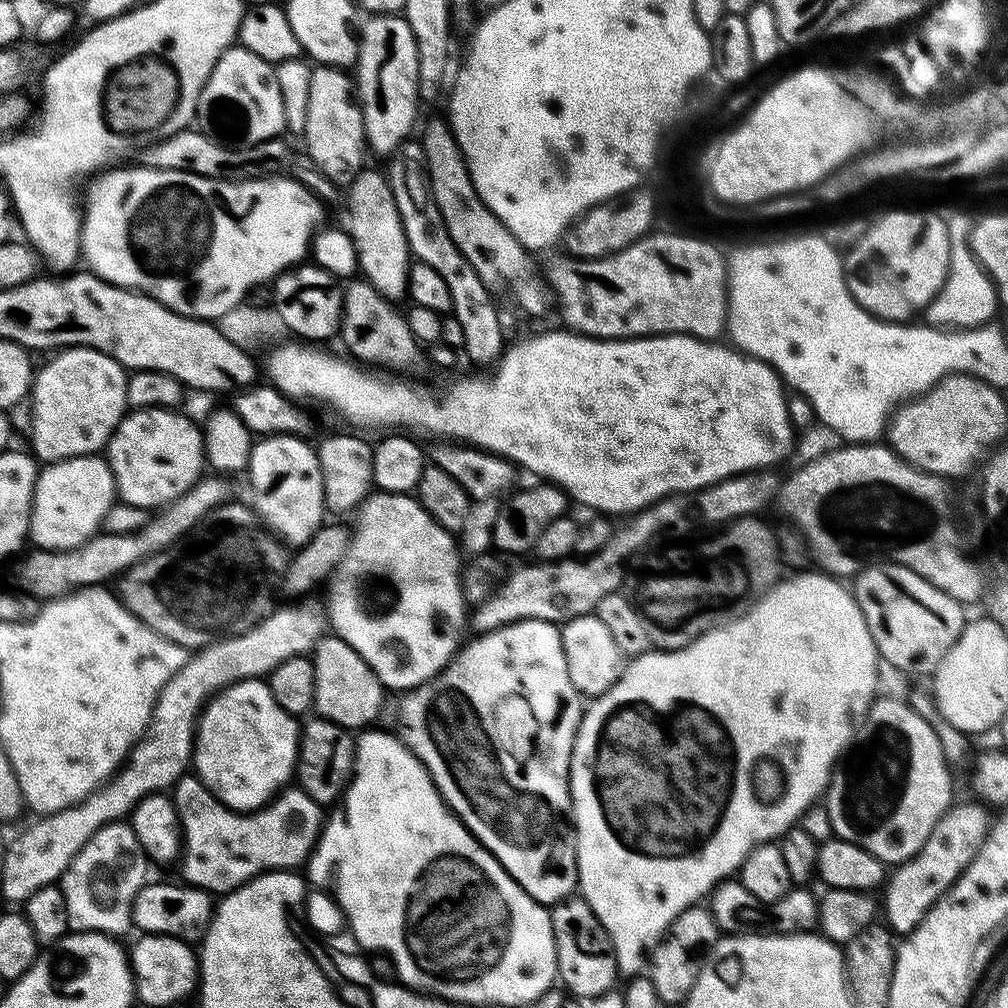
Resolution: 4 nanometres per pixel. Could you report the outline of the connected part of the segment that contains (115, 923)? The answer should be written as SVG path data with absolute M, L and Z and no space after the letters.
M127 821L108 823L95 831L58 882L66 902L68 932L103 932L113 938L119 937L119 932L131 927L133 899L147 883L148 867L150 864L147 856Z

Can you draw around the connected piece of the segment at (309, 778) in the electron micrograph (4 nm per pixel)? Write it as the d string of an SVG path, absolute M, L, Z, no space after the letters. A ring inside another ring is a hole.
M313 718L300 730L300 752L296 755L295 779L298 786L321 806L335 805L343 797L356 763L356 740L353 733L334 721Z

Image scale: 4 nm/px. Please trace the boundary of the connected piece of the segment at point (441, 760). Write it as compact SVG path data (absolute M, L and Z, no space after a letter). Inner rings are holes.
M519 620L502 626L493 632L477 635L477 640L469 639L452 661L427 684L411 689L400 704L400 729L404 745L422 762L430 774L440 797L451 808L461 822L472 831L472 836L539 904L551 906L560 900L567 900L577 891L576 879L576 838L574 825L570 819L572 795L568 793L568 767L572 761L572 747L580 729L580 719L584 716L585 705L580 691L570 682L570 670L566 666L566 654L562 644L561 629L551 620Z

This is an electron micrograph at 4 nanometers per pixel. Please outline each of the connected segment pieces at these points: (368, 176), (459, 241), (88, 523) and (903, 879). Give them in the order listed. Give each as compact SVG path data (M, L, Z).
M365 167L351 177L348 188L348 237L354 242L356 262L363 279L388 300L400 302L408 291L408 269L413 263L412 251L406 242L406 230L394 202L394 194L383 171Z
M432 120L424 128L424 160L428 163L428 176L432 179L431 199L444 219L454 246L458 246L466 262L474 266L478 278L482 278L493 293L499 294L503 288L508 288L513 302L526 315L546 315L550 289L545 277L536 276L536 268L528 257L531 256L529 249L524 248L518 238L514 238L514 234L510 234L510 230L506 230L500 219L480 201L456 139L452 137L449 125L440 120Z
M103 455L72 456L68 460L57 460L41 467L32 495L31 543L36 543L35 547L40 550L63 550L82 546L101 531L106 514L112 509L117 496L116 479Z
M953 803L952 807L942 814L934 830L930 830L930 838L926 838L922 850L918 850L918 854L899 865L893 871L896 872L893 876L891 873L887 877L886 887L883 889L884 900L882 896L882 916L885 916L883 919L893 933L913 932L927 912L936 905L936 901L952 887L980 852L980 847L988 836L990 819L988 820L984 813L987 811L979 803L971 803Z

